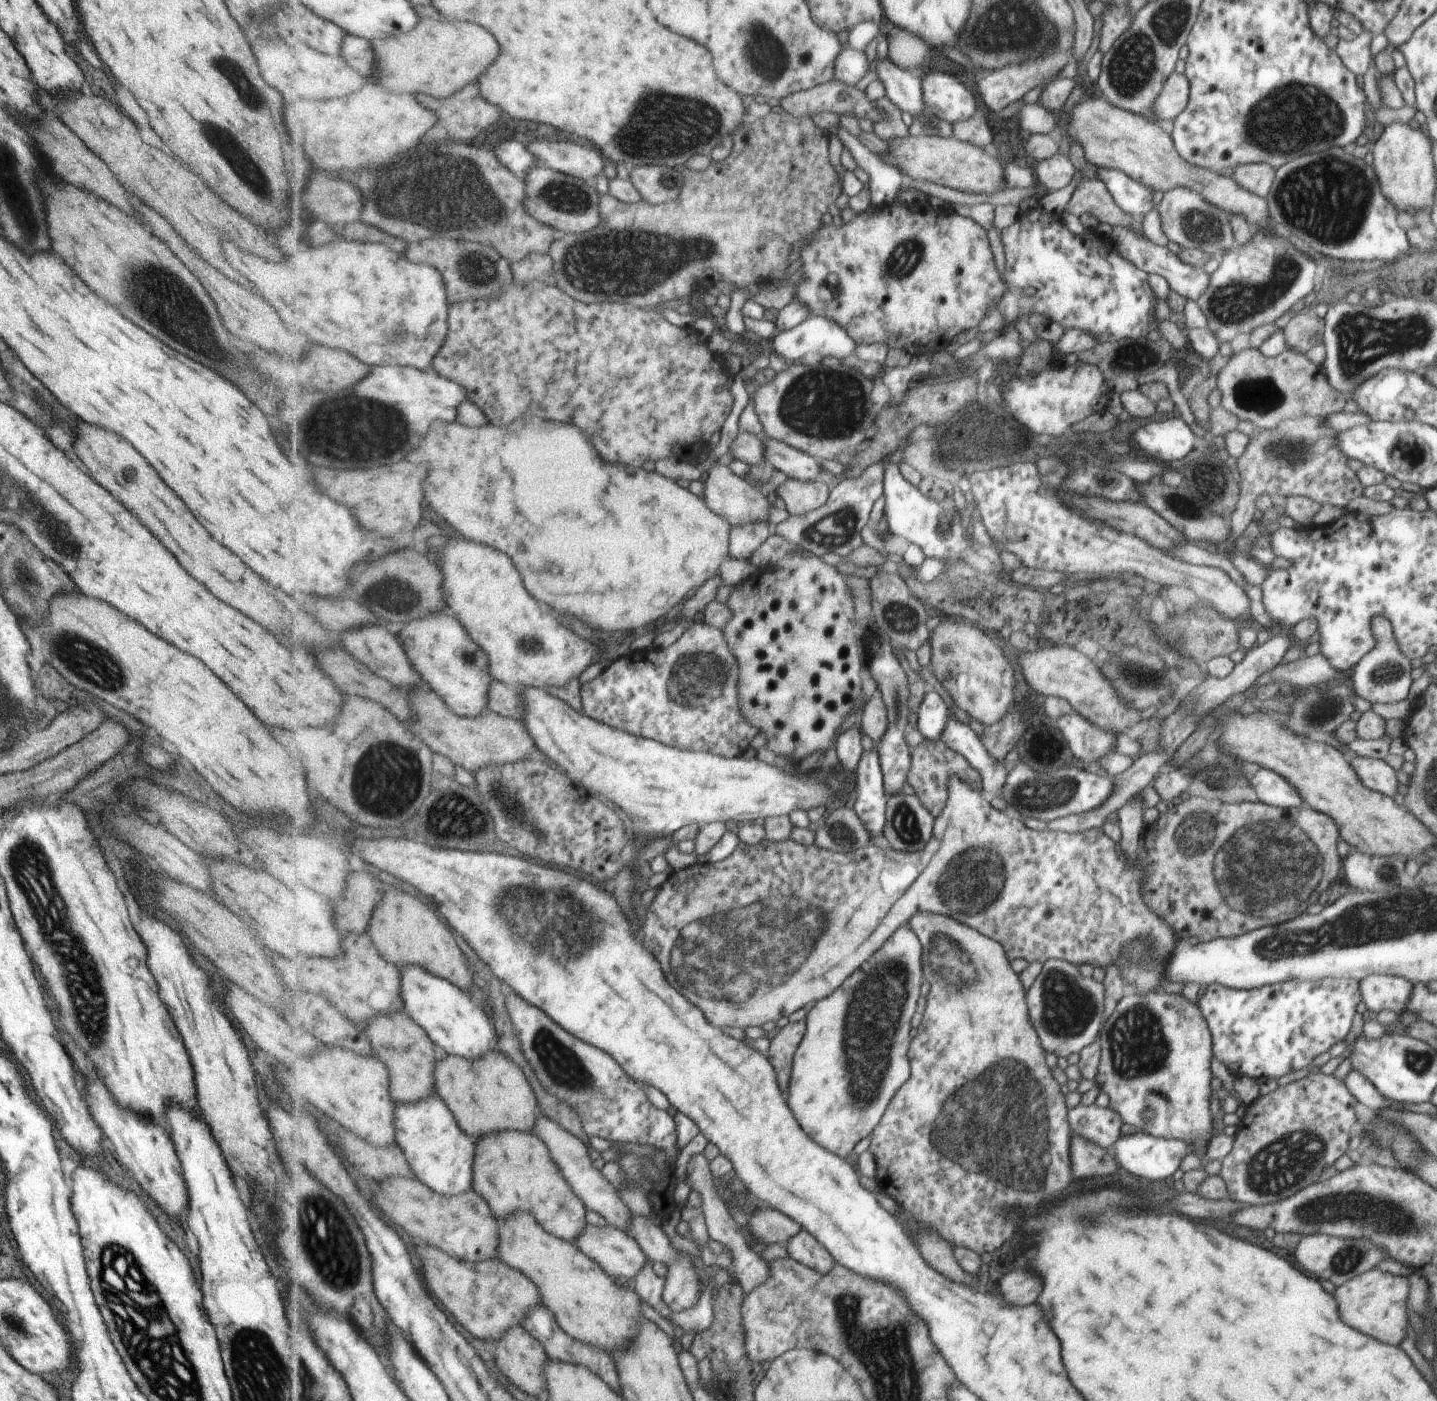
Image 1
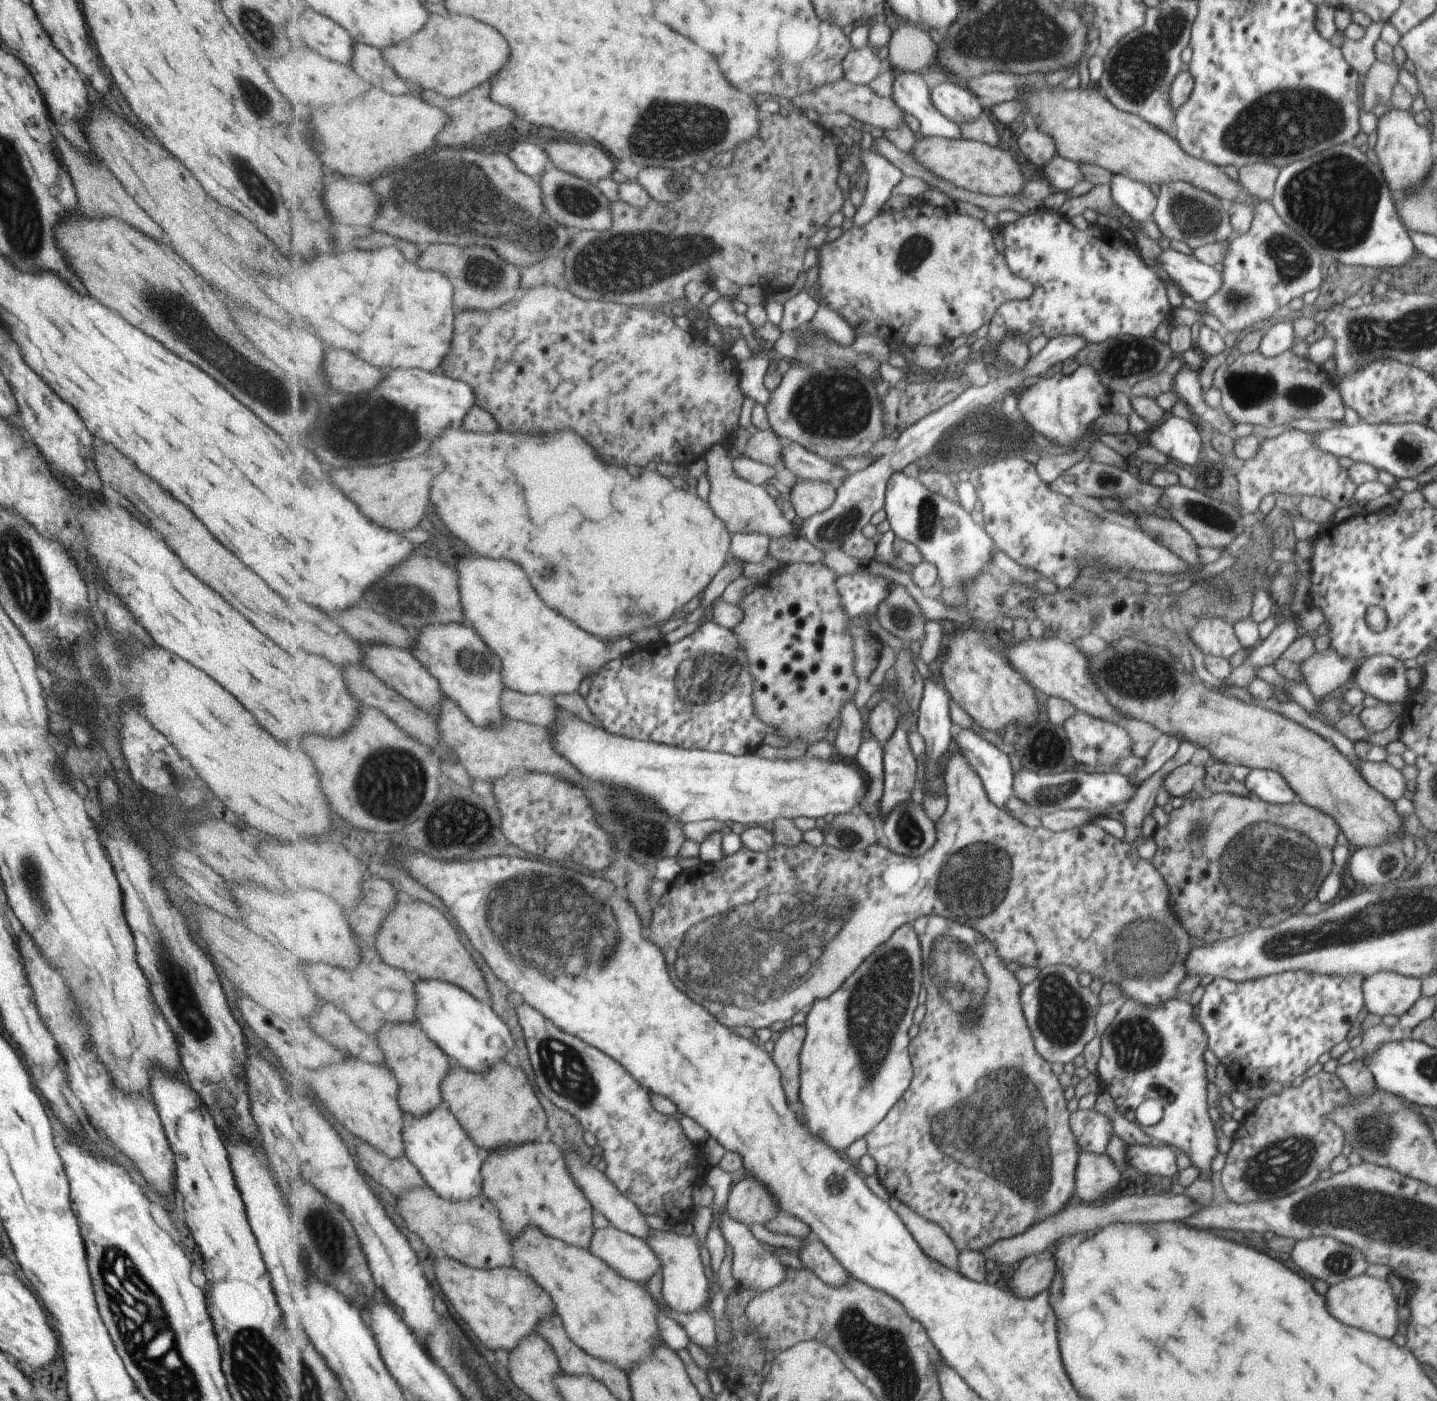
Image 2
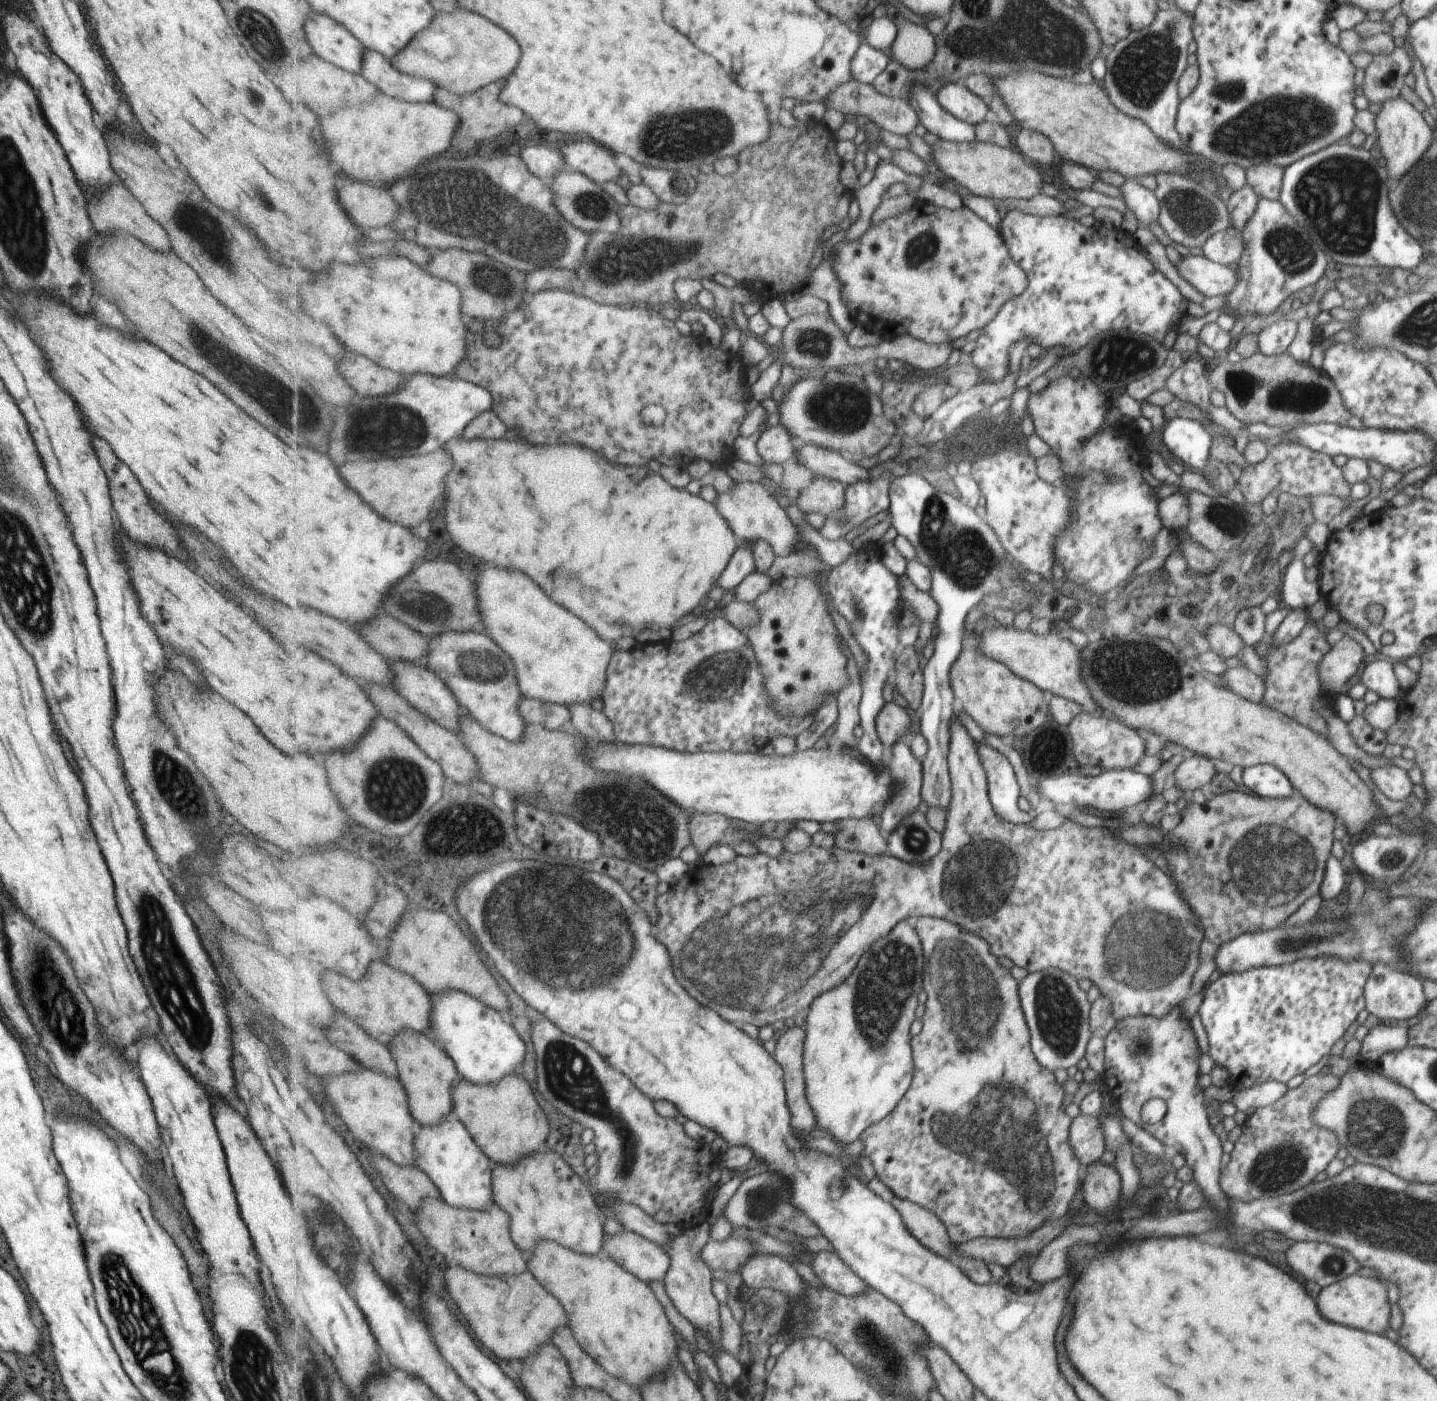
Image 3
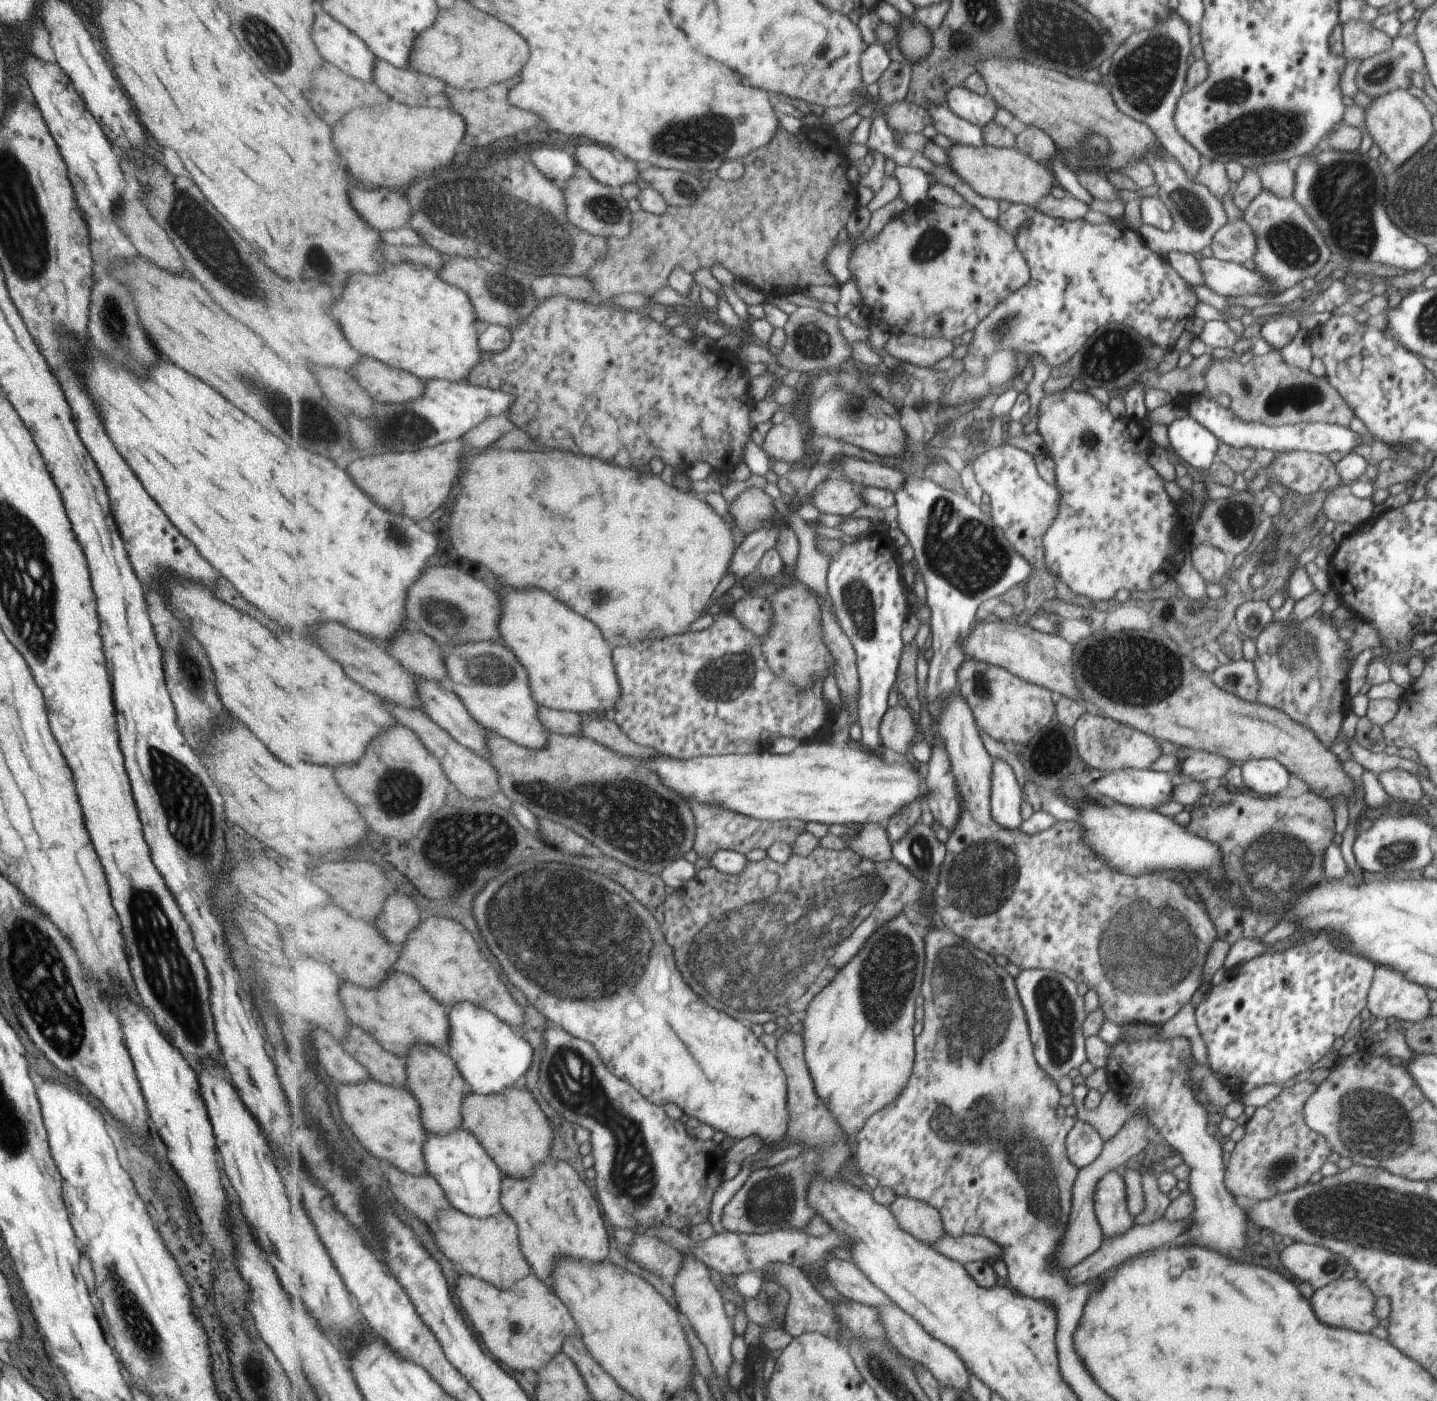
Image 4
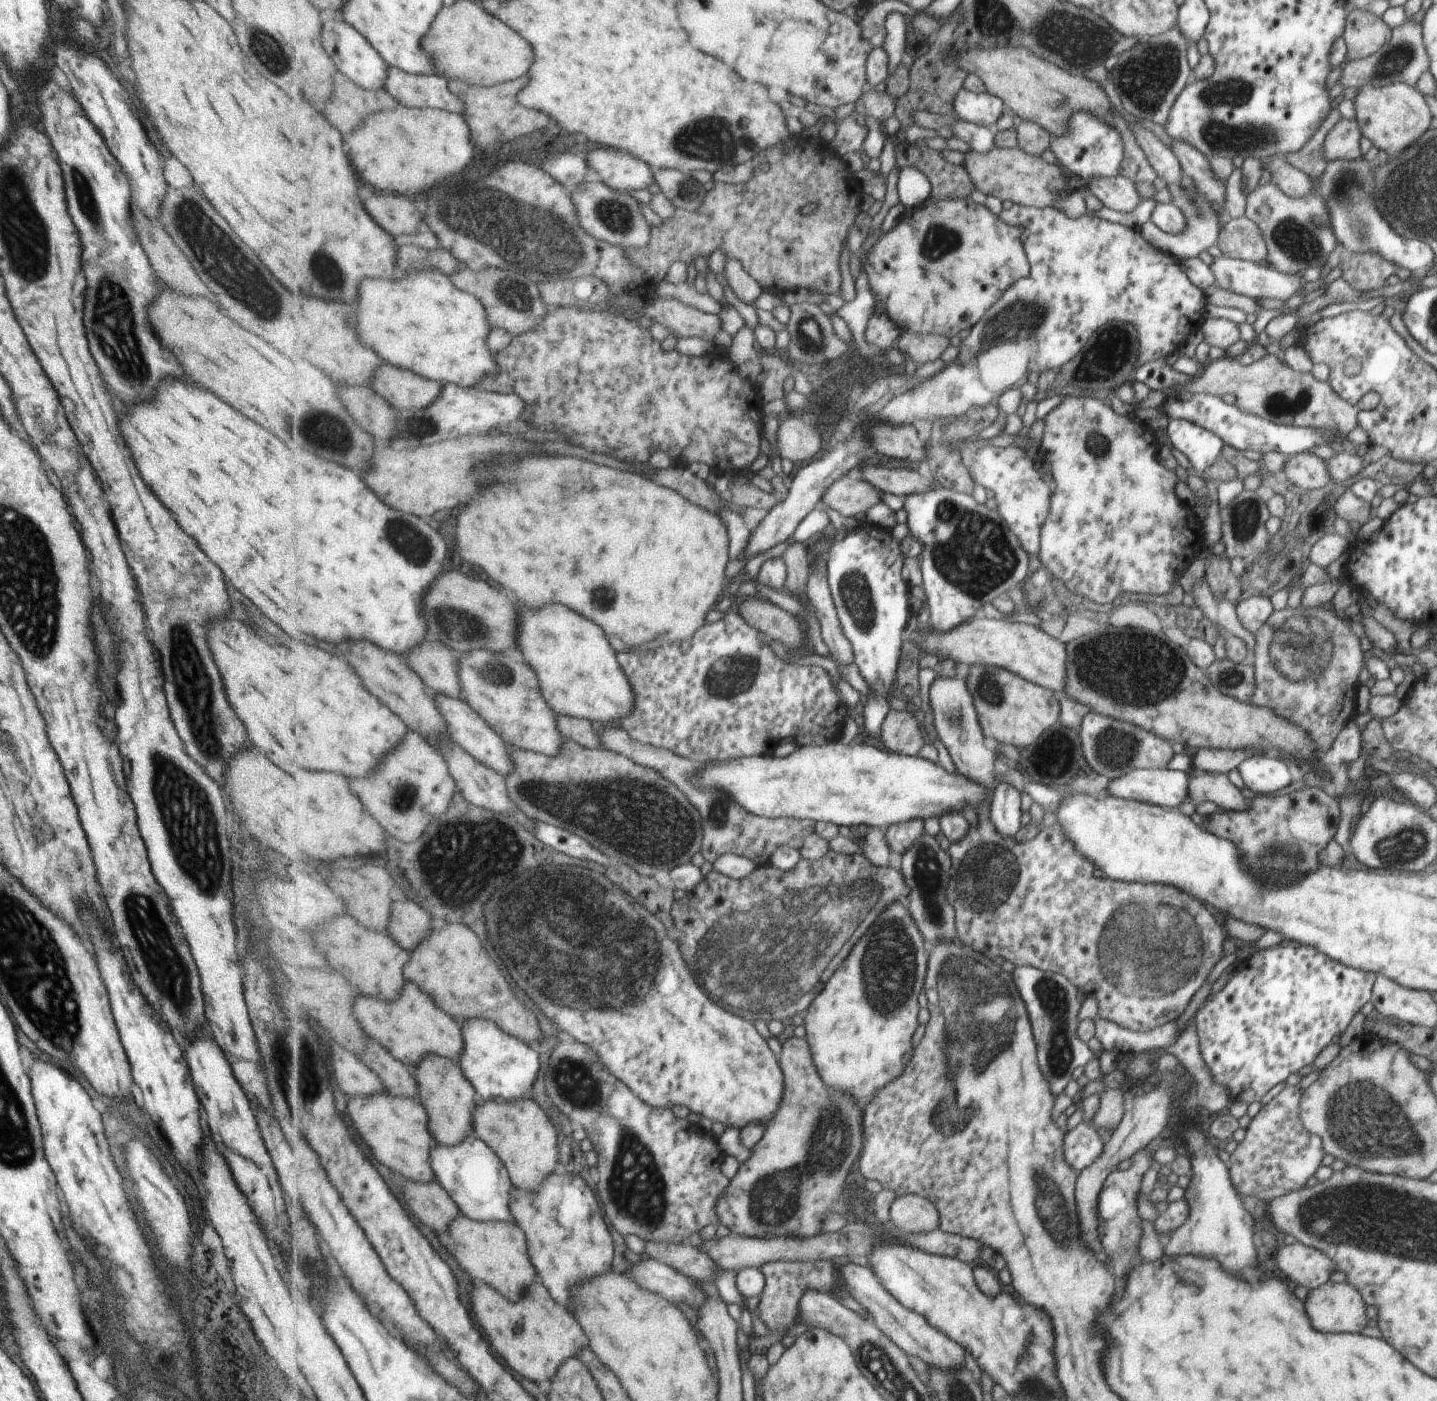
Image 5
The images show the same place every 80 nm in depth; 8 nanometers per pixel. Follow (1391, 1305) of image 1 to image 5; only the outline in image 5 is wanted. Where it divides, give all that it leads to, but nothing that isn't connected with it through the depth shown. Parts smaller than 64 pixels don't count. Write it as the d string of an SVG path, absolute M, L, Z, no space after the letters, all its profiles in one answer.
M1325 1282L1307 1292L1311 1326L1323 1332L1361 1332L1367 1324L1362 1296L1347 1282Z

